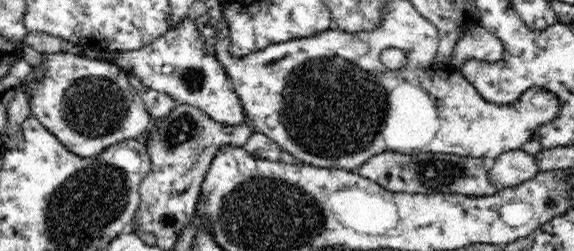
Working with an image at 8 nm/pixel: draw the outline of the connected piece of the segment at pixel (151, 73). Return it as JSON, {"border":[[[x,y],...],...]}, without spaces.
{"border":[[[191,19],[183,20],[175,28],[170,28],[164,36],[157,38],[152,44],[139,50],[121,51],[121,54],[116,57],[112,56],[112,52],[103,52],[100,55],[96,55],[98,58],[102,57],[105,61],[113,63],[124,73],[133,73],[133,76],[139,78],[139,81],[147,89],[168,94],[173,100],[176,100],[177,104],[190,104],[195,108],[201,109],[218,123],[233,127],[247,122],[242,102],[235,91],[233,82],[226,76],[225,70],[216,57],[211,56],[205,50],[204,38],[199,28],[197,28],[197,24],[194,24]]]}

